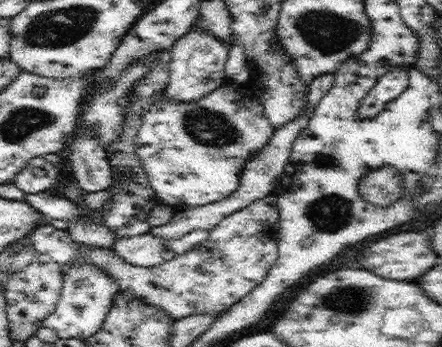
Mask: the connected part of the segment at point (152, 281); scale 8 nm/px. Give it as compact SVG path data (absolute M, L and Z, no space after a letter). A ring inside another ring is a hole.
M273 194L251 202L249 206L245 206L243 210L237 210L233 214L229 214L227 218L223 218L215 228L209 230L209 238L203 240L195 250L175 256L169 262L163 262L159 266L151 266L151 268L141 268L141 266L133 266L123 262L113 248L95 248L95 246L85 246L81 242L75 242L73 238L69 238L67 230L57 230L55 226L43 226L33 234L33 246L41 252L47 254L49 258L53 258L59 266L65 266L69 262L77 262L77 260L85 260L83 264L93 264L93 266L103 266L103 270L117 282L119 292L131 292L137 298L141 298L143 302L147 302L149 306L157 306L161 308L173 322L183 320L183 318L191 318L193 314L221 314L225 310L229 310L235 302L239 302L241 298L245 298L257 284L261 284L265 280L265 276L269 274L271 266L277 262L277 230L279 230L279 210L277 210L277 198Z

